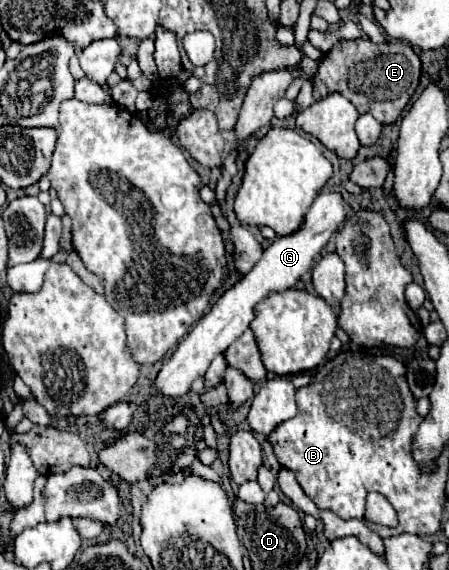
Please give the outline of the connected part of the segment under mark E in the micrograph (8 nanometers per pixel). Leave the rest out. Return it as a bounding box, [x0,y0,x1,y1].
[314,39,422,125]

